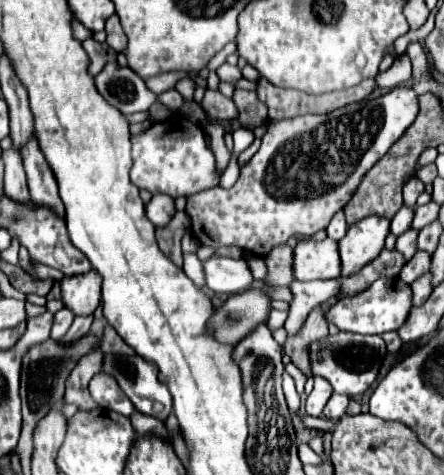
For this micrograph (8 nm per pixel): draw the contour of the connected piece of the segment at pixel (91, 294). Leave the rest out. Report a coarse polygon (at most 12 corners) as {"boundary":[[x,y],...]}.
{"boundary":[[100,275],[64,277],[62,301],[74,315],[100,303]]}

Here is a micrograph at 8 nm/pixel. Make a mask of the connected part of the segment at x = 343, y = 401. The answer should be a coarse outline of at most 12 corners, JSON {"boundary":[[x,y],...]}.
{"boundary":[[334,393],[322,415],[338,421],[346,413],[348,395]]}

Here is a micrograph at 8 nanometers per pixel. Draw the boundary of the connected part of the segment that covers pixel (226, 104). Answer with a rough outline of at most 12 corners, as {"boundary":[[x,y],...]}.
{"boundary":[[206,91],[202,109],[210,119],[238,119],[232,99],[220,91]]}

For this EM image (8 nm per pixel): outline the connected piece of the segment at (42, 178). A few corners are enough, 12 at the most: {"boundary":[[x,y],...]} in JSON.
{"boundary":[[36,135],[22,145],[30,199],[64,215],[56,177]]}

